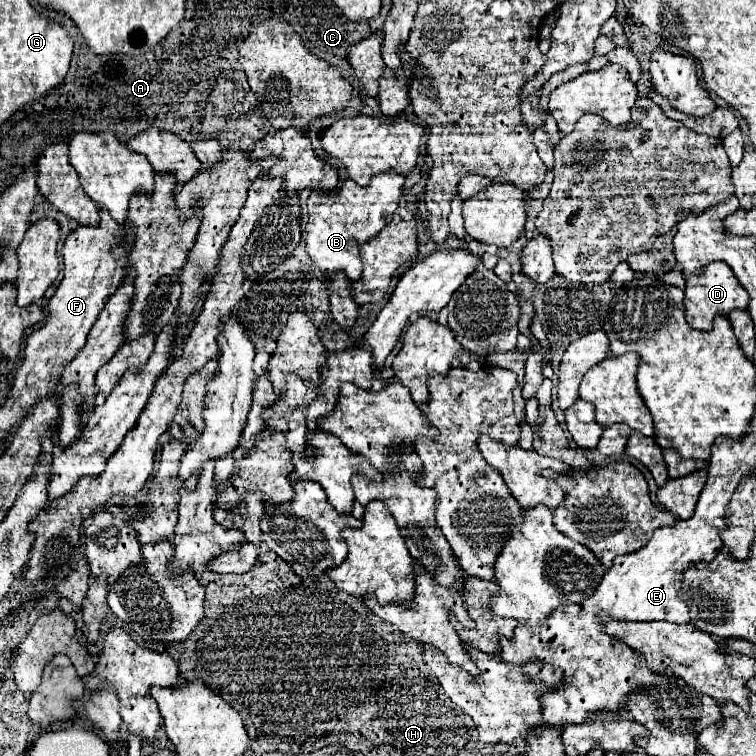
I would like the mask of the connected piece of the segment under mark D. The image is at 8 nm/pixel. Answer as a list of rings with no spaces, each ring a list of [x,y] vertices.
[[[709,263],[703,269],[703,273],[695,273],[687,277],[685,313],[687,313],[687,323],[695,329],[711,331],[713,319],[717,315],[729,315],[735,309],[747,309],[747,301],[749,301],[747,291],[739,285],[737,277],[731,273],[731,269],[725,263]]]

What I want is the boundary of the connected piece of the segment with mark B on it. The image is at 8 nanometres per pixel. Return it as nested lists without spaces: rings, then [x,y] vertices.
[[[381,173],[381,175],[375,175],[371,179],[371,185],[367,185],[367,187],[361,187],[355,181],[347,179],[329,197],[323,197],[315,203],[313,203],[313,199],[309,199],[305,249],[311,257],[311,261],[327,277],[341,271],[347,275],[349,281],[359,281],[361,269],[363,269],[361,257],[359,257],[359,243],[365,243],[371,237],[375,237],[393,217],[397,203],[401,199],[403,183],[405,183],[405,177],[399,173]]]

